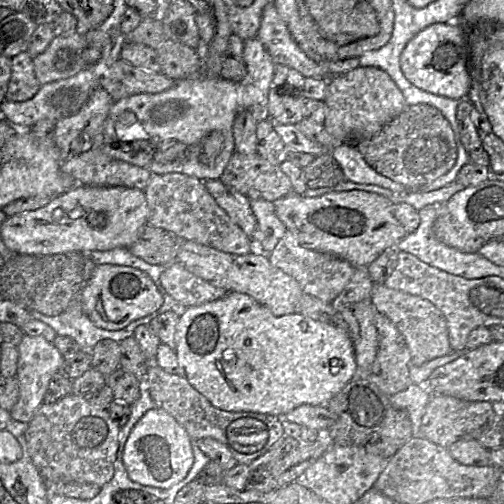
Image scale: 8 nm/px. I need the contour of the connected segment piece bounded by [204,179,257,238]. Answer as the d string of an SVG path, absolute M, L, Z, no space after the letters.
M219 179L204 182L206 189L217 204L245 234L252 238L257 228L257 221L251 208L250 199L240 192L225 186Z

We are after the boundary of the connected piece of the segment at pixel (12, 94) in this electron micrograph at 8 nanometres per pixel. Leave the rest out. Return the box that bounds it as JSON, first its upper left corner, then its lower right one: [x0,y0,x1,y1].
[5,52,41,102]

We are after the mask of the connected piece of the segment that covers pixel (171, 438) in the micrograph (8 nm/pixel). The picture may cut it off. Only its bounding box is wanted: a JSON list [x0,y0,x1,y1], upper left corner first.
[122,407,194,489]

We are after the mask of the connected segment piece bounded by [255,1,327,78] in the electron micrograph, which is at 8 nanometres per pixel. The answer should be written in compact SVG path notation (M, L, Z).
M271 1L265 5L256 37L275 65L298 71L305 78L325 78L325 68L309 57L295 42L286 23Z

